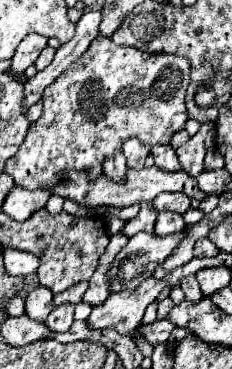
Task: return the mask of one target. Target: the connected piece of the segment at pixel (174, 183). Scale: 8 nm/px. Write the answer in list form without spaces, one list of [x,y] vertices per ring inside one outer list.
[[[142,168],[138,172],[130,172],[126,176],[126,184],[114,184],[112,180],[108,180],[104,174],[98,176],[98,180],[94,180],[94,184],[86,184],[86,176],[82,176],[82,172],[74,172],[74,176],[70,176],[70,184],[62,184],[62,188],[50,188],[52,194],[58,194],[62,198],[70,198],[80,206],[132,206],[132,204],[144,204],[154,200],[160,192],[184,192],[190,198],[196,200],[204,200],[206,194],[198,188],[196,178],[186,176],[186,172],[178,170],[178,172],[162,172],[160,168]]]

